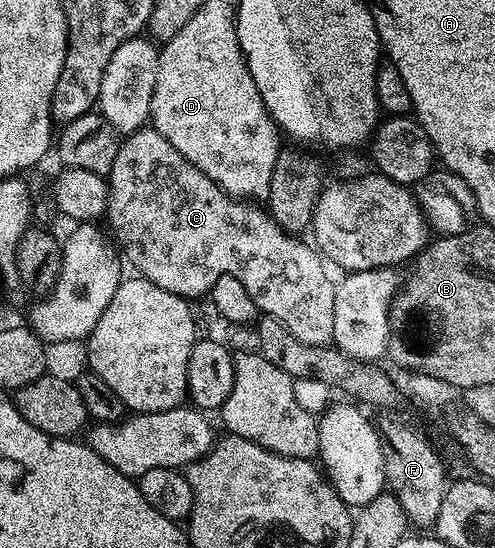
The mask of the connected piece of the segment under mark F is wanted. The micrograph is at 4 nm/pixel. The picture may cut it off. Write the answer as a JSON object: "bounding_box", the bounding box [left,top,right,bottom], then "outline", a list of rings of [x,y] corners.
{"bounding_box":[380,421,450,531],"outline":[[[388,421],[380,429],[380,441],[384,444],[384,479],[391,494],[396,497],[407,517],[407,524],[420,531],[433,528],[438,519],[439,507],[450,477],[444,474],[440,457],[410,429]]]}

